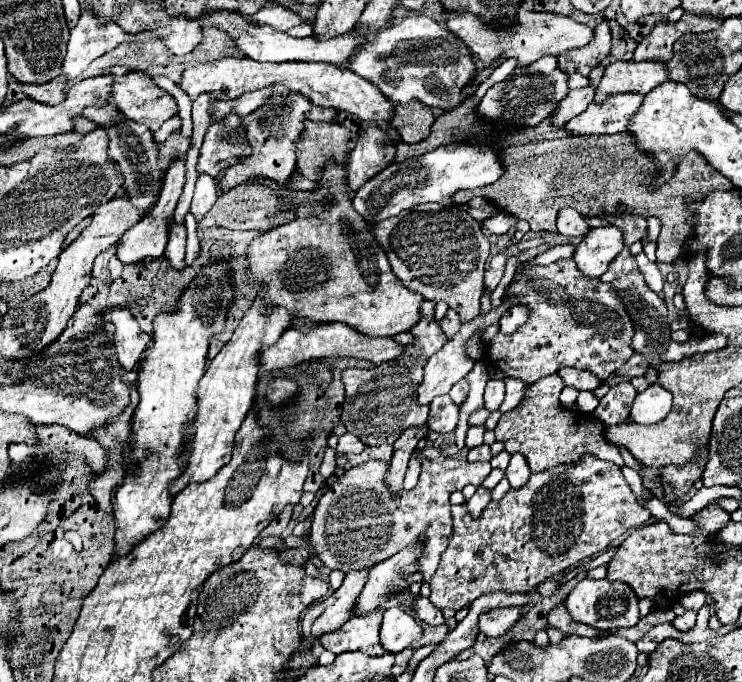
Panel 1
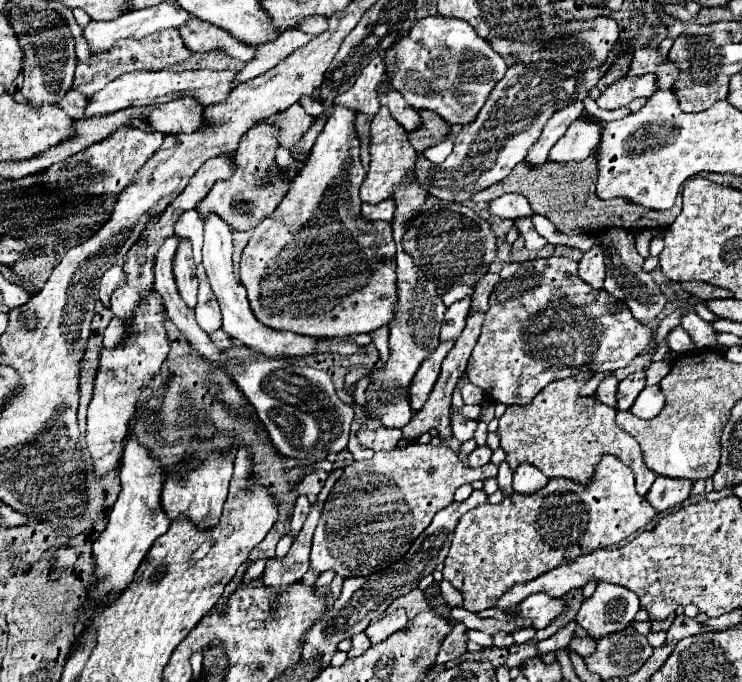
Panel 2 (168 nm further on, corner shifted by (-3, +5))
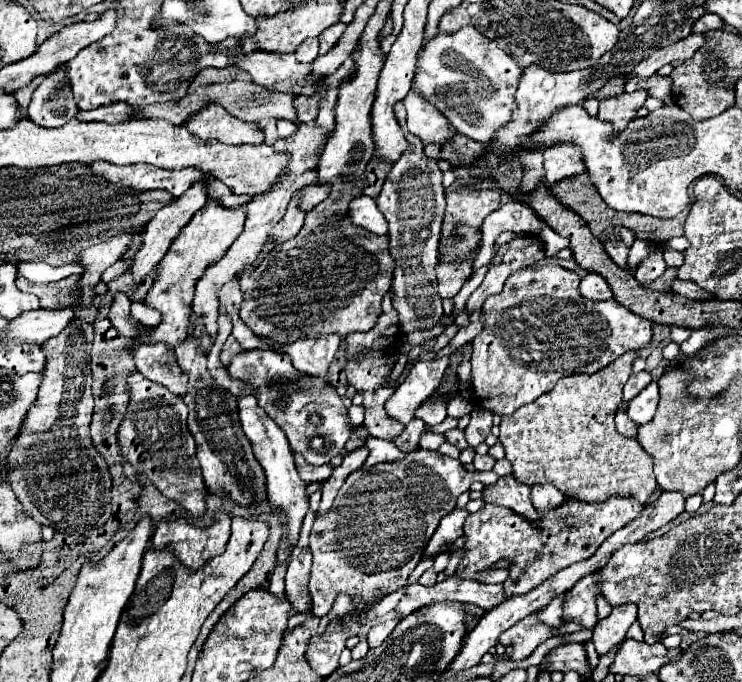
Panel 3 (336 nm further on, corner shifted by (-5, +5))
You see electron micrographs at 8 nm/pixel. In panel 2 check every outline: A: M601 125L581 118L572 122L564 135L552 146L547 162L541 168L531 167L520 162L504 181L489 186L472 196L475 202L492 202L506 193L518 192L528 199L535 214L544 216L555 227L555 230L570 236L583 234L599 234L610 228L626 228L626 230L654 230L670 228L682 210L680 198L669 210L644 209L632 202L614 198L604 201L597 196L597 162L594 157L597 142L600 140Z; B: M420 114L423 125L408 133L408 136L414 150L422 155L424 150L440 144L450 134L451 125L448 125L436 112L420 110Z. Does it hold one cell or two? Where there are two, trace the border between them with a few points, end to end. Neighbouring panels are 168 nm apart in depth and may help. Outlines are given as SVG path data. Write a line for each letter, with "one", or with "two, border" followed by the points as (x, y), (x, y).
A: two, border (593, 154), (590, 153), (582, 161), (547, 162)
B: one

